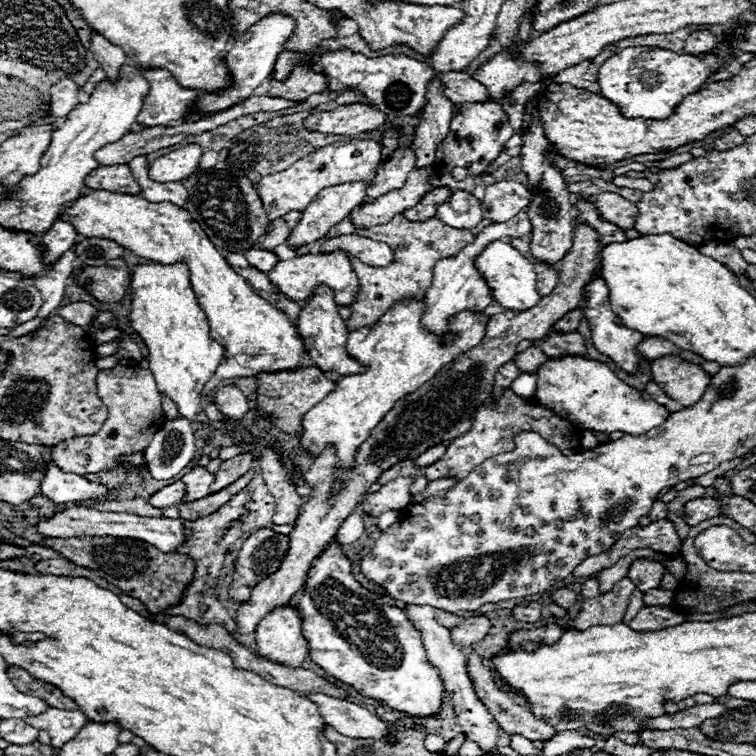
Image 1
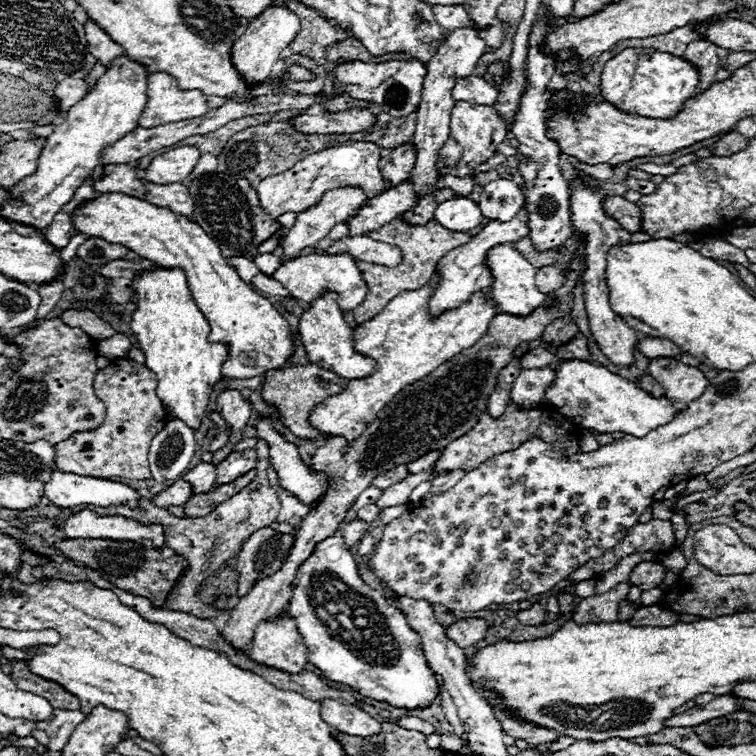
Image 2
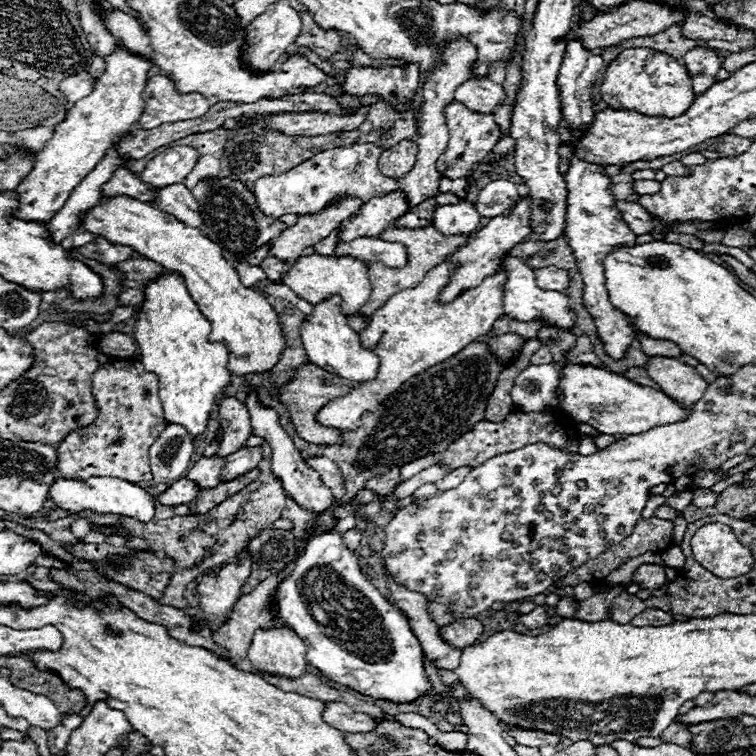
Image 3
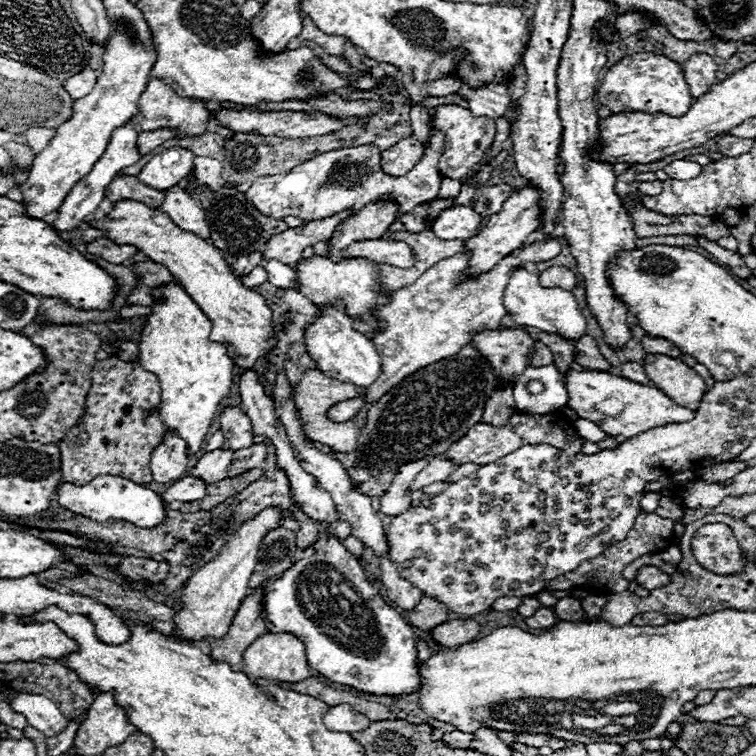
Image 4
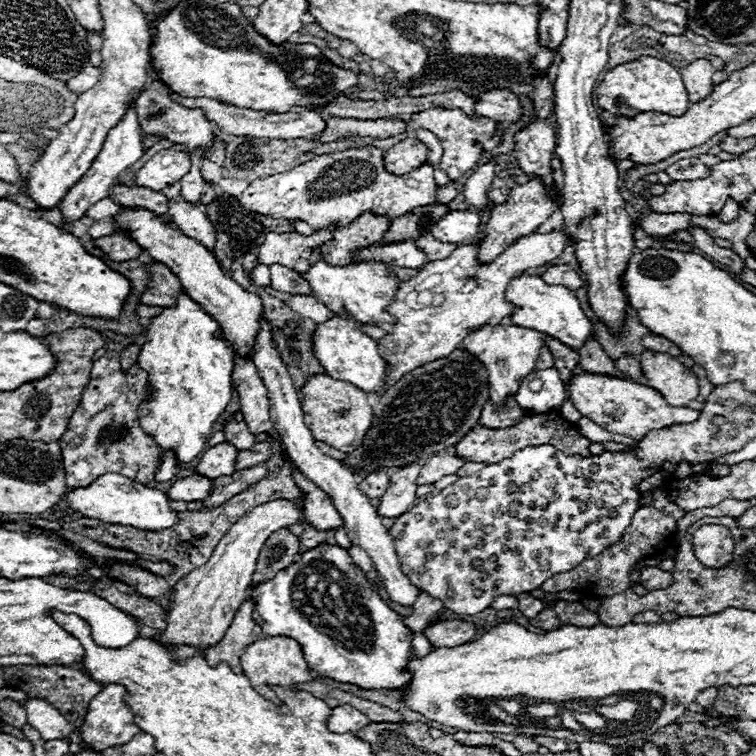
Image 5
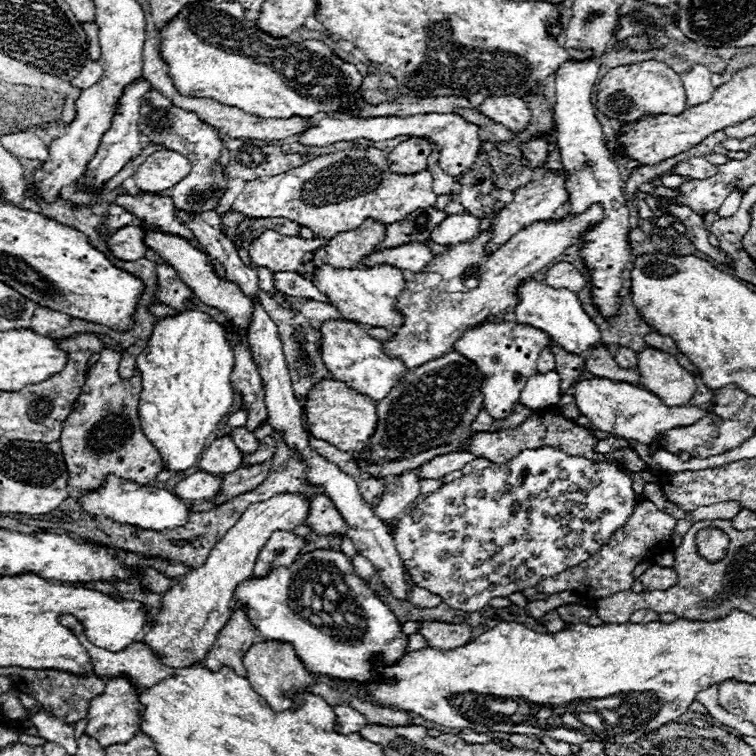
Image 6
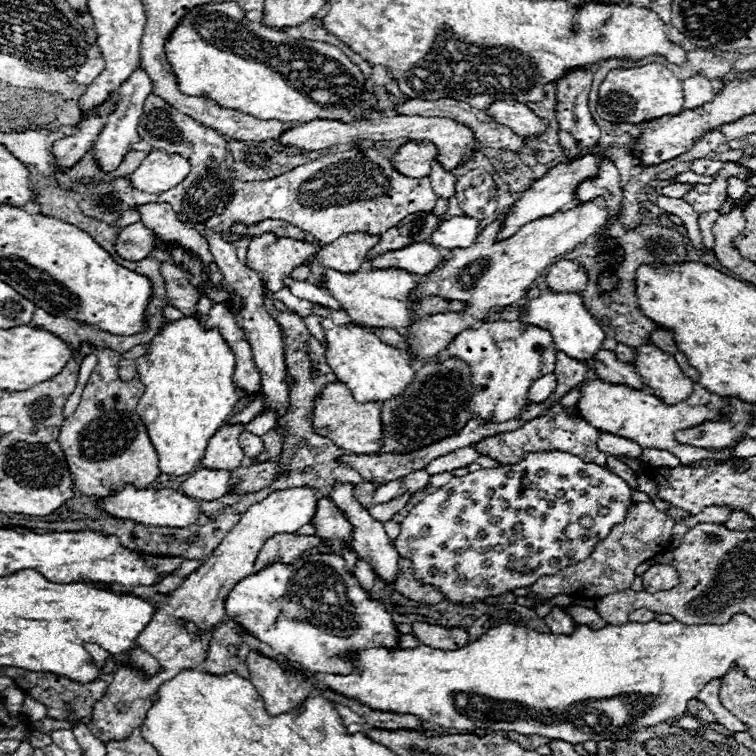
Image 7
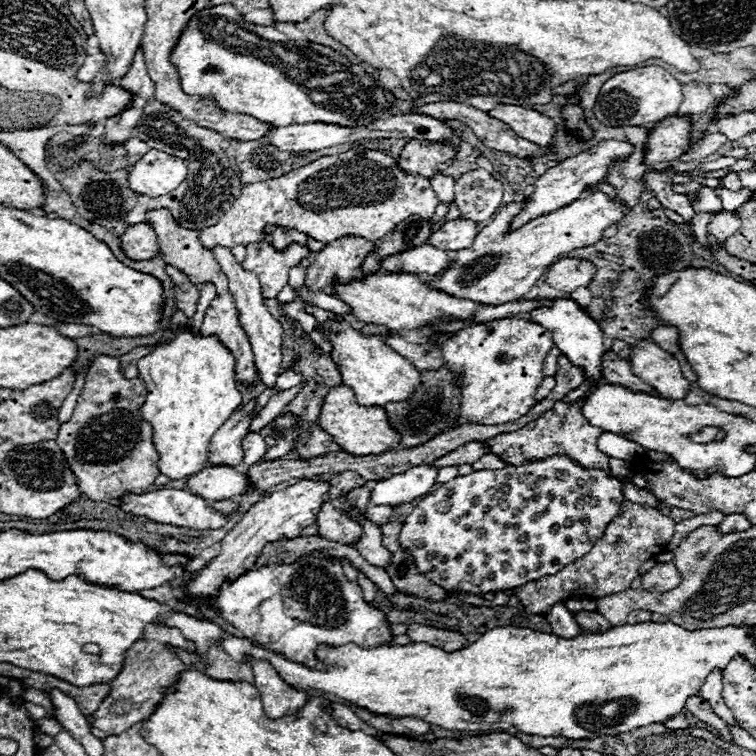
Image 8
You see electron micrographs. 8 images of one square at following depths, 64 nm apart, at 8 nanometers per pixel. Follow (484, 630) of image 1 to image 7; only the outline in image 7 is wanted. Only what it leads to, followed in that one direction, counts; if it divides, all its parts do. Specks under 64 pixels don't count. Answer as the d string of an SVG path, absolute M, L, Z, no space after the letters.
M426 622L412 624L412 634L426 646L440 650L458 650L468 644L468 632L464 628L444 628Z

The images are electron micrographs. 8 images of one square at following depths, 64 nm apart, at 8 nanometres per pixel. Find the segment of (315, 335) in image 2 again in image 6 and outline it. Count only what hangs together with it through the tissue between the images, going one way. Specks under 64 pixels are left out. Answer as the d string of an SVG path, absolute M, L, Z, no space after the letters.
M326 320L320 326L320 338L320 356L324 358L326 368L332 372L332 378L346 382L350 388L370 396L372 400L382 400L406 374L404 364L398 358L388 358L382 352L382 344L368 336L368 332L356 322Z

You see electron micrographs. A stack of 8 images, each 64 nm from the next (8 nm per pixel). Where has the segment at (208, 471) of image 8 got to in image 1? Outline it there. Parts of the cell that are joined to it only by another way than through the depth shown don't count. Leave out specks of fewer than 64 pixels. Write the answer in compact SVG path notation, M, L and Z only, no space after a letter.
M178 480L162 490L158 490L156 494L152 494L148 498L148 502L154 506L154 508L168 508L168 506L178 506L184 498L184 484Z

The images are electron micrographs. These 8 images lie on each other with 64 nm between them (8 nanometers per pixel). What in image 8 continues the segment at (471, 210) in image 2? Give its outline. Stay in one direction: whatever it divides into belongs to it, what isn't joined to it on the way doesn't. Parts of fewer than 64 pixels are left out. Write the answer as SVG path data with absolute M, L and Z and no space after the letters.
M456 218L446 222L440 230L436 230L430 238L428 244L442 248L442 250L462 250L462 248L470 248L474 238L476 238L476 222L472 220L464 220L464 218Z

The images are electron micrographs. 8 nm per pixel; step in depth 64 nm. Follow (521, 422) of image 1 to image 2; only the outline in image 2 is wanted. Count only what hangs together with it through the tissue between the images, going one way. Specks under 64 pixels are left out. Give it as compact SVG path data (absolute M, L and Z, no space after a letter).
M510 398L502 416L492 418L488 412L484 412L484 416L480 416L478 424L472 428L472 432L466 432L464 436L460 436L460 440L454 440L452 444L448 444L448 448L442 452L440 460L434 464L432 470L434 472L446 472L446 470L448 472L450 470L468 472L468 470L480 466L480 462L492 458L496 454L518 448L528 436L540 436L544 442L552 444L554 448L558 448L564 454L576 454L578 452L578 430L572 430L570 422L568 422L568 426L566 424L560 426L556 422L568 422L568 420L560 418L558 412L552 412L552 410L546 412L546 408L524 408Z

